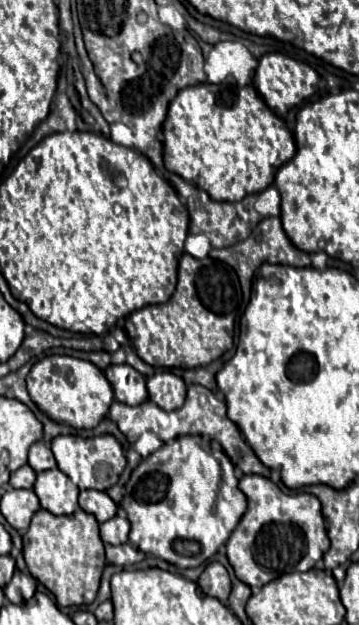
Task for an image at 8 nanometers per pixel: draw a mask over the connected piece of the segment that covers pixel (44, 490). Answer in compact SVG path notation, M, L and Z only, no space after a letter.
M59 469L37 473L33 491L39 497L41 507L53 515L71 515L79 507L79 487L75 487L75 483Z

